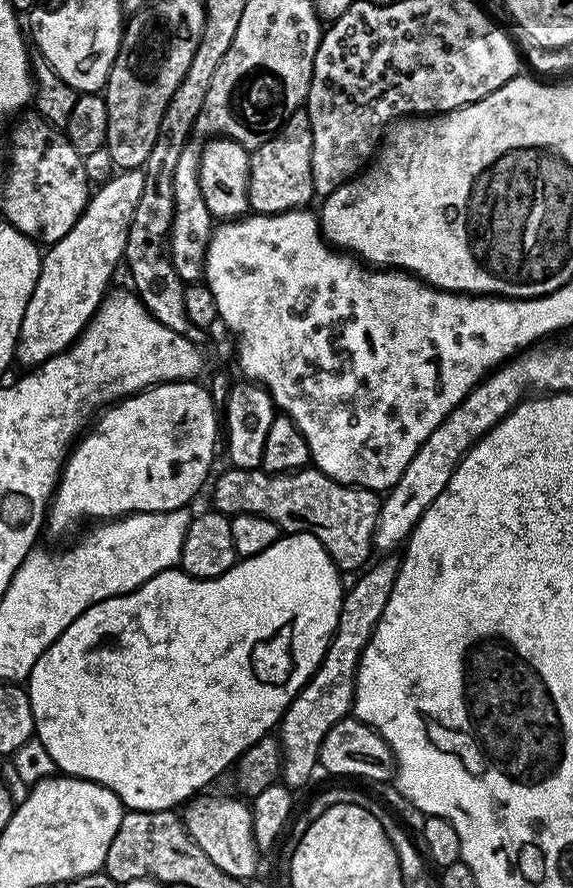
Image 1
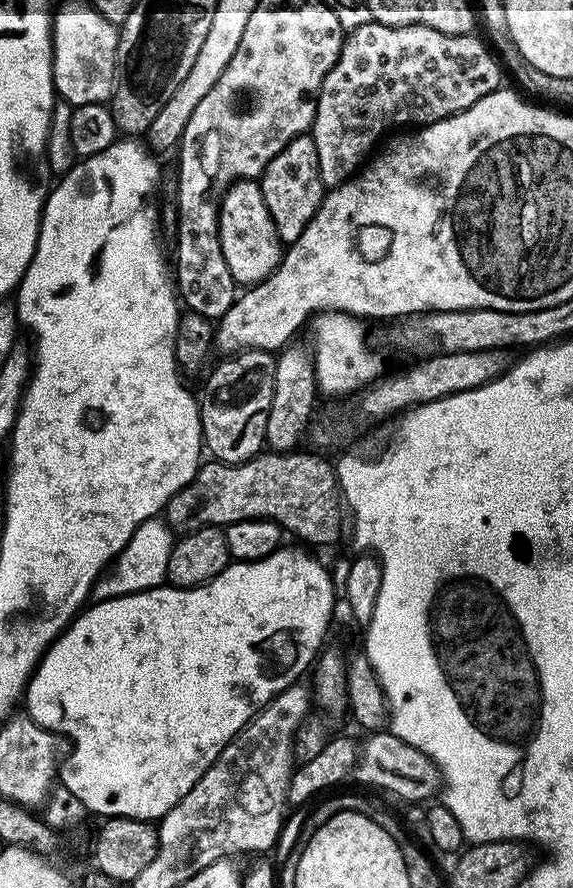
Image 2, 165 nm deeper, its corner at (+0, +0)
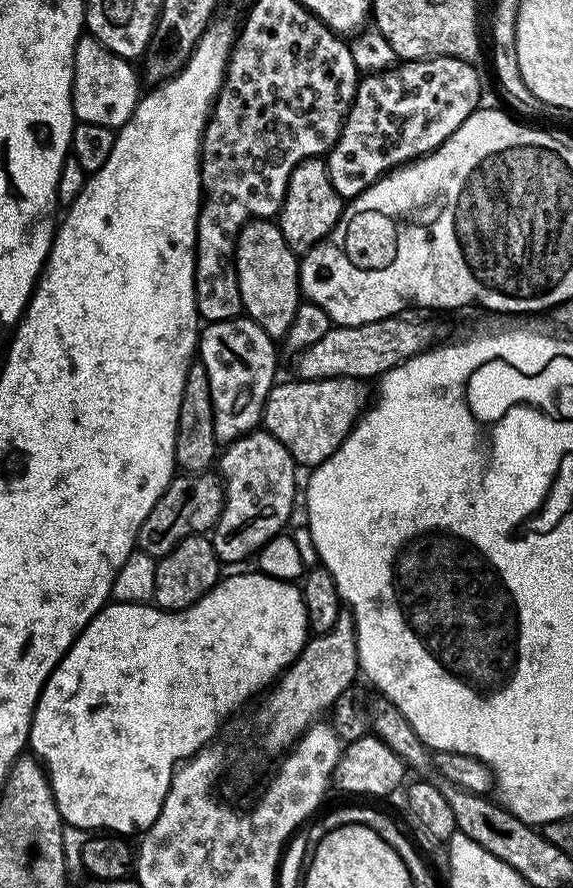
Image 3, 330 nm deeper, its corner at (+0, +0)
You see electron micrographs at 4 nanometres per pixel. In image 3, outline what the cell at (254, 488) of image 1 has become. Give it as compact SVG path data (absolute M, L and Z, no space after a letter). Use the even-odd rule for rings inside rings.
M180 474L158 498L154 510L146 514L146 522L136 535L139 551L153 558L165 556L178 542L193 534L207 533L216 524L224 508L224 485L215 475Z

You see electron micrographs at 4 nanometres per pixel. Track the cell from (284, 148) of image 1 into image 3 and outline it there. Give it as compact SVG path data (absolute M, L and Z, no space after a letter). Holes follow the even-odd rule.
M309 158L302 161L290 174L284 204L278 213L278 223L290 250L303 254L309 252L319 240L326 238L344 213L345 203L338 190L334 190L334 182L330 182L328 166L323 159Z

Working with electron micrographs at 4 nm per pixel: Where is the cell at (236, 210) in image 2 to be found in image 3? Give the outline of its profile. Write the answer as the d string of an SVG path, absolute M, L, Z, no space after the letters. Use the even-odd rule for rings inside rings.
M253 218L238 234L236 243L236 277L238 290L242 298L242 309L247 319L253 320L266 334L273 338L282 338L290 330L294 322L294 314L302 302L300 291L300 260L297 253L290 250L286 238L282 234L279 223L272 218Z

